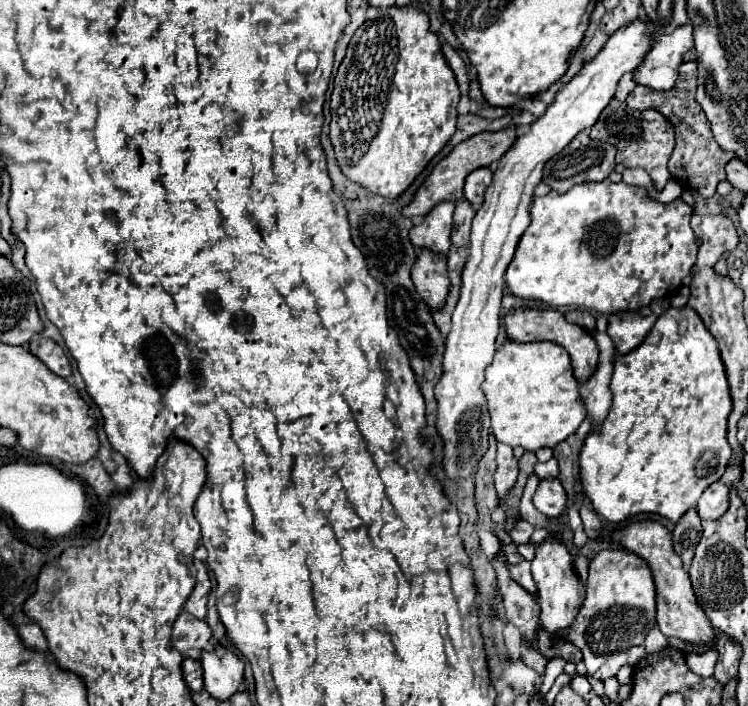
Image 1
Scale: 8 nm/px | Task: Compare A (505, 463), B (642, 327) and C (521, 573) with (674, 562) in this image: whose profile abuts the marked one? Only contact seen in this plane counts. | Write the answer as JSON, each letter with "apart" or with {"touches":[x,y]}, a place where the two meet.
{"A":"apart","B":"apart","C":"apart"}

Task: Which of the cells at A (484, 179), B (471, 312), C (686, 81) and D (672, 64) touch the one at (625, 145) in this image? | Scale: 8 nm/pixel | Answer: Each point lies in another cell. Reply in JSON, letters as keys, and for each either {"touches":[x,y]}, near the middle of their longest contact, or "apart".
{"A":"apart","B":{"touches":[600,113]},"C":{"touches":[670,123]},"D":"apart"}

